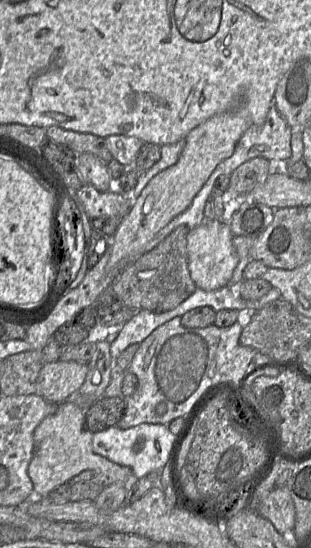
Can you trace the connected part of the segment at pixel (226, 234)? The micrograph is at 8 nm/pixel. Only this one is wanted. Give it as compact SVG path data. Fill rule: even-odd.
M205 219L201 225L188 231L188 268L197 288L214 291L228 284L238 264L238 254L233 245L233 237L229 225L216 219Z

